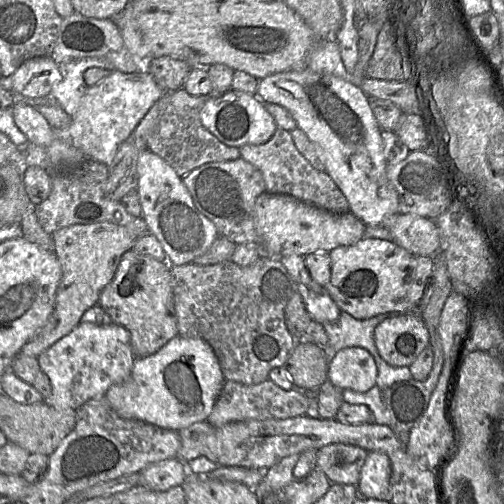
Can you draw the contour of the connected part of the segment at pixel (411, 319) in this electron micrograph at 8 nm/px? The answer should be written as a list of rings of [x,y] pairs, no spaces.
[[[418,314],[390,316],[377,325],[374,341],[381,357],[395,367],[409,367],[429,346],[428,330]]]

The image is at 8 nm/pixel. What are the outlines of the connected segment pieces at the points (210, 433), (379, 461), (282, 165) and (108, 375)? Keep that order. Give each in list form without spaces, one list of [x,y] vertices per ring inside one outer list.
[[[207,421],[197,422],[181,429],[178,434],[181,438],[181,447],[177,458],[189,462],[204,456],[218,464],[220,442],[214,426]]]
[[[368,451],[360,472],[358,494],[363,498],[391,502],[391,464],[389,457],[379,451]]]
[[[278,127],[266,143],[243,145],[239,151],[242,158],[260,170],[267,192],[288,195],[332,213],[350,212],[349,202],[343,192],[326,171],[315,169],[298,151],[290,131]]]
[[[80,322],[68,335],[41,353],[37,360],[41,371],[48,377],[52,386],[51,395],[45,398],[45,403],[57,409],[77,410],[92,399],[105,397],[111,386],[128,381],[136,358],[131,336],[123,326],[116,323],[95,325]]]

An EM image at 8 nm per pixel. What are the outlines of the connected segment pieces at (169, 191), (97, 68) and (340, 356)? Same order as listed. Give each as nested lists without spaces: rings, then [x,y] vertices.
[[[149,149],[137,159],[137,193],[149,233],[161,243],[170,266],[192,263],[219,237],[216,226],[194,205],[191,195],[175,170]]]
[[[83,58],[59,64],[61,79],[53,86],[50,93],[42,98],[27,100],[34,105],[59,104],[71,116],[71,124],[66,129],[57,131],[60,138],[80,150],[86,159],[110,165],[119,146],[135,130],[151,107],[165,93],[149,72],[124,73],[114,69],[103,69],[104,63],[97,58]]]
[[[360,347],[330,353],[328,380],[340,390],[366,392],[376,385],[375,360],[367,350]]]

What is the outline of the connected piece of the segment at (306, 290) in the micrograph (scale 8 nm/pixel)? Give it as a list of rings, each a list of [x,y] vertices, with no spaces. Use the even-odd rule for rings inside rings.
[[[312,280],[309,283],[296,283],[295,291],[302,296],[313,321],[322,324],[334,322],[339,318],[342,310],[332,299],[326,287]]]

